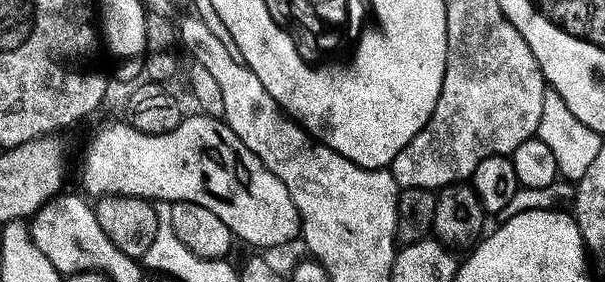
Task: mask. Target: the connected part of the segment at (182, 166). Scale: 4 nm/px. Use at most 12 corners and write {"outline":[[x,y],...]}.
{"outline":[[227,122],[108,126],[85,195],[189,202],[260,252],[302,234]]}

